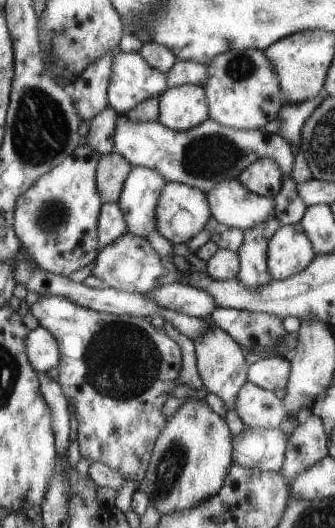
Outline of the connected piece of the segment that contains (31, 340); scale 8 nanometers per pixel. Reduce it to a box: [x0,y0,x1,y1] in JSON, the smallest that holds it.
[25,326,62,373]

